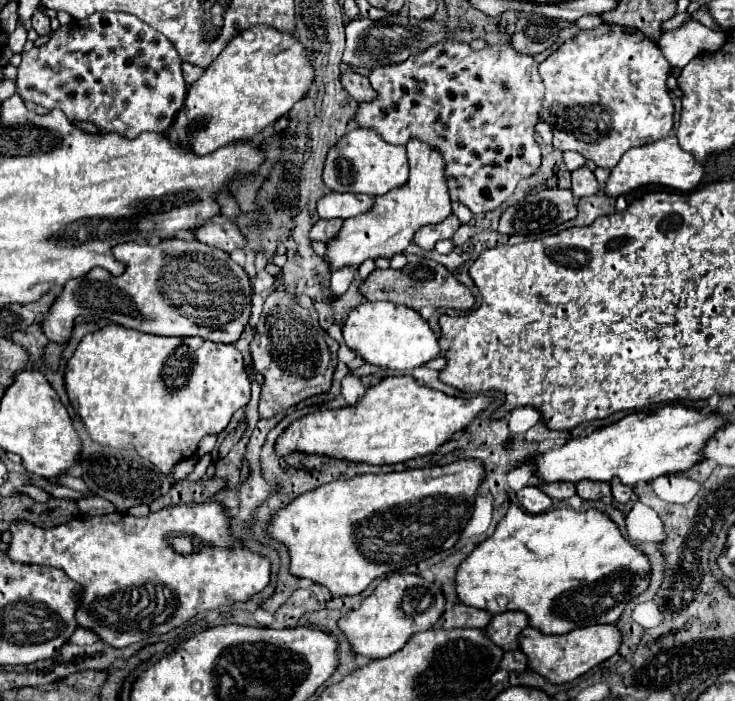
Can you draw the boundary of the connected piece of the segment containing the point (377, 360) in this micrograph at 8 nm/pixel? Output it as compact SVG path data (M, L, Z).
M364 302L356 306L342 326L342 336L348 348L362 356L368 364L380 368L414 370L442 354L438 336L432 332L428 322L416 310L396 306L392 302Z

